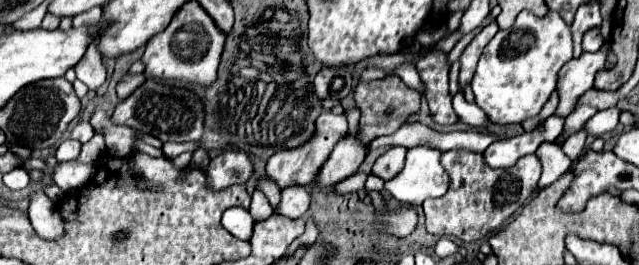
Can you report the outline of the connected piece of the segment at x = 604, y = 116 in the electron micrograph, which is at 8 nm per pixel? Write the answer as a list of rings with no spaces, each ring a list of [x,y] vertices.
[[[611,107],[611,109],[599,111],[599,113],[595,113],[595,115],[585,123],[585,129],[587,129],[589,135],[599,137],[599,135],[611,131],[611,129],[617,125],[619,115],[621,115],[621,111],[619,111],[617,107]]]

